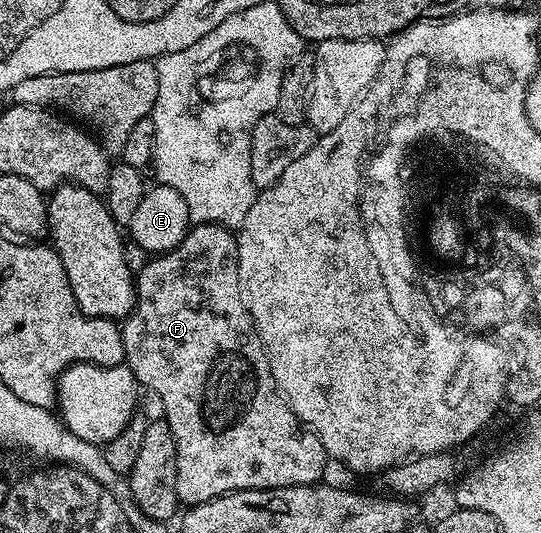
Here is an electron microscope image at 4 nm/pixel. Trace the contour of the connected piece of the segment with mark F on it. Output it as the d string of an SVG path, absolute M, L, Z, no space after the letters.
M193 224L182 239L180 248L170 253L153 256L141 269L138 269L134 277L136 308L122 321L125 362L130 367L130 371L134 371L136 382L149 394L158 395L165 403L163 420L167 421L176 440L176 494L180 502L188 507L243 489L281 489L291 485L314 485L323 478L320 476L324 473L324 464L329 464L330 461L322 443L311 431L301 425L300 420L292 413L292 408L280 396L280 390L276 388L274 375L270 371L268 353L264 350L260 336L256 334L252 324L252 318L249 317L242 303L242 291L238 283L236 239L237 234L227 229L225 225Z

